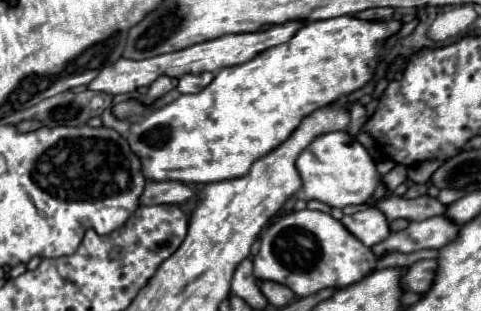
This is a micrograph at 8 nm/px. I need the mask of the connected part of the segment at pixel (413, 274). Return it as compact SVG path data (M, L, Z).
M434 259L418 261L406 269L404 277L400 279L400 287L404 291L412 291L412 293L426 293L432 285L434 273L436 273L436 261Z

